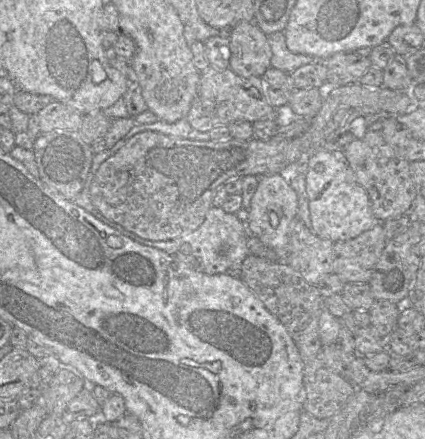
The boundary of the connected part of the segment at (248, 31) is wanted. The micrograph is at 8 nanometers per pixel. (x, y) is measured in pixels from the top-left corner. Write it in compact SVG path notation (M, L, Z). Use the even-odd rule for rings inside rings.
M241 21L235 25L228 39L229 69L237 75L244 78L261 77L271 67L269 36L253 22Z

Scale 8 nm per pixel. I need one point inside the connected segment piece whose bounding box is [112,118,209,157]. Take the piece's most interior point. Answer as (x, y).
(181, 129)

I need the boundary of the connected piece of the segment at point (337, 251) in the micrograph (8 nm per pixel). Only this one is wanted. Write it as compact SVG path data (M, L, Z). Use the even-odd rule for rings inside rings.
M382 223L355 238L333 243L333 273L346 283L368 283L386 244Z

